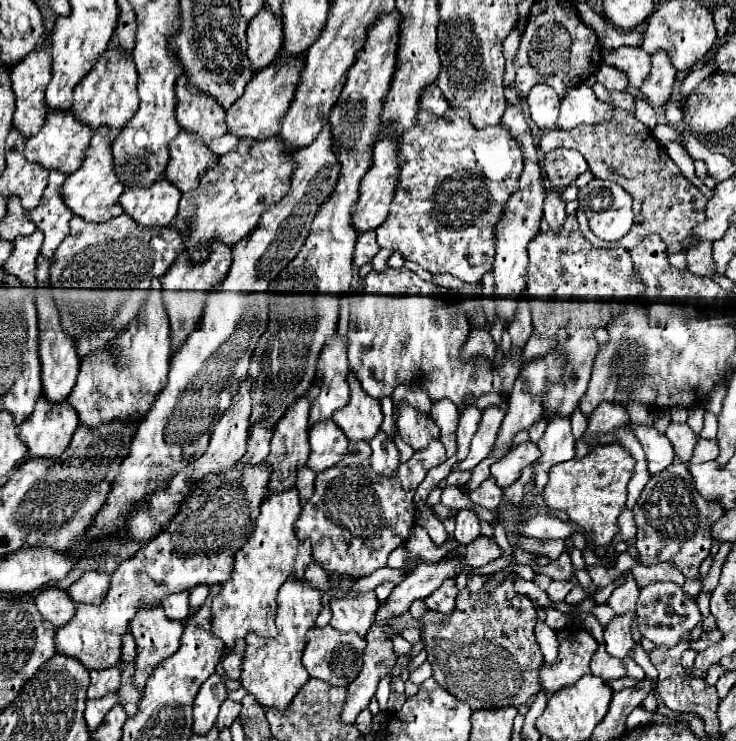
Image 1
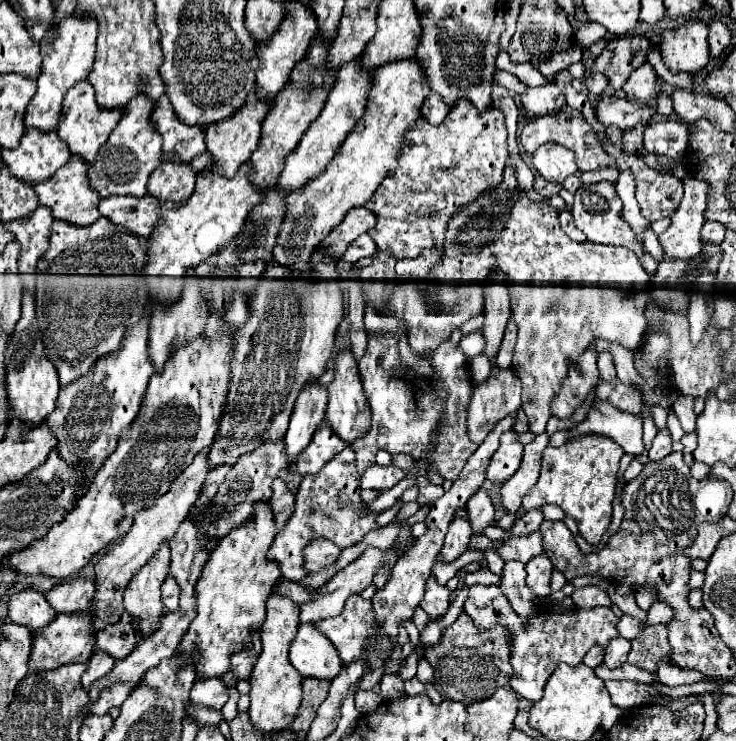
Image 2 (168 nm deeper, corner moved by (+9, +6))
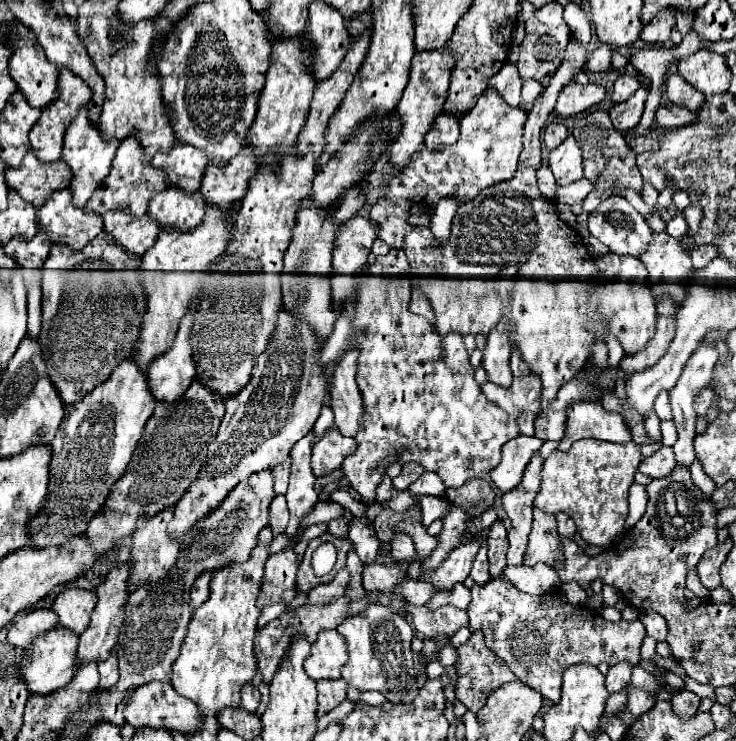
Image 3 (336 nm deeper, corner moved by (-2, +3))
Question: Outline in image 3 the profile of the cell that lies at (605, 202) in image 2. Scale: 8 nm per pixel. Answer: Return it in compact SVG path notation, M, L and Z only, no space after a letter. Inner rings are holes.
M614 194L598 204L598 208L588 216L588 230L602 244L606 244L610 248L610 252L616 252L616 254L630 254L630 256L644 254L644 250L648 250L648 242L652 240L652 230L646 224L644 216L640 216L628 204L628 200L618 194Z

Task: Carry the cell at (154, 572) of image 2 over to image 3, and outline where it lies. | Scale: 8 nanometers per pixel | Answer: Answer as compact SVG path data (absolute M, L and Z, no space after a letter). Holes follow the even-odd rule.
M168 508L162 514L156 514L156 518L152 518L152 522L146 522L144 526L140 526L140 530L136 530L136 534L132 536L132 554L130 554L130 562L132 562L132 576L130 576L130 584L132 586L150 586L156 584L160 580L164 580L168 576L168 570L176 564L178 554L180 554L180 544L176 540L170 538L166 526L168 522L174 518L174 510Z

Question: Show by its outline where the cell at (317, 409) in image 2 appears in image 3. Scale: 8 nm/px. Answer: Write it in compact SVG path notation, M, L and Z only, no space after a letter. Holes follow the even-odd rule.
M310 430L290 452L292 458L292 472L290 472L290 484L286 492L288 510L290 510L290 522L286 528L286 536L296 538L298 524L302 516L316 504L318 492L314 490L314 474L310 470L310 456L314 446L314 430Z

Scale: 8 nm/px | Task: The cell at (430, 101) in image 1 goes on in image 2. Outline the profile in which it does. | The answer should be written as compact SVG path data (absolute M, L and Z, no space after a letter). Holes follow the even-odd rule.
M431 93L423 105L421 105L421 117L427 119L431 125L439 125L449 113L449 107L441 101L441 97L437 93Z

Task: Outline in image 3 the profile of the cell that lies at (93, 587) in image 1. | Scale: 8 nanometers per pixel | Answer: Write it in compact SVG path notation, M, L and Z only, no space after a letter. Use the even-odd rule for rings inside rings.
M68 588L58 594L52 610L60 618L60 626L70 628L74 634L82 634L90 622L90 614L96 606L96 594L92 590Z

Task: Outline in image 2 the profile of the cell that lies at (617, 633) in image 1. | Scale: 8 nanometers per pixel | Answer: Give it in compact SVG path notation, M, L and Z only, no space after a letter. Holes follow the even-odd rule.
M625 637L613 639L613 641L607 645L607 649L605 649L605 661L603 661L603 663L605 663L609 669L617 669L617 667L625 665L625 663L627 663L627 653L629 653L629 649L631 649L631 641L629 641L629 639L625 639Z

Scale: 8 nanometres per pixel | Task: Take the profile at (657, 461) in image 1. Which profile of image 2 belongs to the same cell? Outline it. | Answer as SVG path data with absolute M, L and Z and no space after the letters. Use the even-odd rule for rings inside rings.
M595 401L585 415L585 419L567 431L567 437L573 439L577 435L603 435L613 439L617 445L621 445L627 453L633 453L639 457L643 451L643 421L639 415L629 415L625 411L617 411L607 401Z

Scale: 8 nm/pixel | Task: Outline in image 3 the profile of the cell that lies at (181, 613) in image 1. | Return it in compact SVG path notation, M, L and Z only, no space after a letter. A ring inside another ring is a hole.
M208 572L200 574L194 580L194 584L190 588L190 608L192 610L196 610L202 602L206 602L206 598L208 598L208 582L210 582L210 574Z

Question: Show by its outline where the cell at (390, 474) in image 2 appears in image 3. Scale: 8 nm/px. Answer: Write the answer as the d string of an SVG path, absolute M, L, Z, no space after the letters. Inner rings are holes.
M424 472L414 484L410 484L408 488L414 496L422 496L422 494L430 494L430 496L442 496L444 494L444 482L440 480L440 476L432 474L432 472Z

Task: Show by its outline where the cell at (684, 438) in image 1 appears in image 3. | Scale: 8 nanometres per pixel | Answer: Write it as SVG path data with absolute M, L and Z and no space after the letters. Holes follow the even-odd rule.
M662 446L658 452L644 458L638 470L648 474L650 478L662 478L662 476L668 476L674 466L676 466L674 450L670 446Z

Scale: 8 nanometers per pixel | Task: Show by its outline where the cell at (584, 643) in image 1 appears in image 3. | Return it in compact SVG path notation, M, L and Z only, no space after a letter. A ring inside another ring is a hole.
M494 578L486 584L472 586L472 602L466 608L470 618L470 630L484 632L486 646L494 650L502 662L518 676L520 682L538 690L550 702L560 700L562 672L572 664L592 664L598 666L606 662L614 666L616 662L628 658L630 662L640 662L640 644L646 636L646 628L640 620L608 622L598 610L588 606L572 606L570 602L560 602L560 594L532 596L520 592L512 582ZM546 642L546 650L536 652Z

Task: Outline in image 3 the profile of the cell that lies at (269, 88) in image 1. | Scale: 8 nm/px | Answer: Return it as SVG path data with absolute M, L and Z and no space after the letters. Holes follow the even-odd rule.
M242 146L240 154L236 154L228 164L216 166L208 164L206 174L202 178L200 192L204 194L208 204L228 208L234 200L242 200L250 178L258 170L258 158L252 146Z

